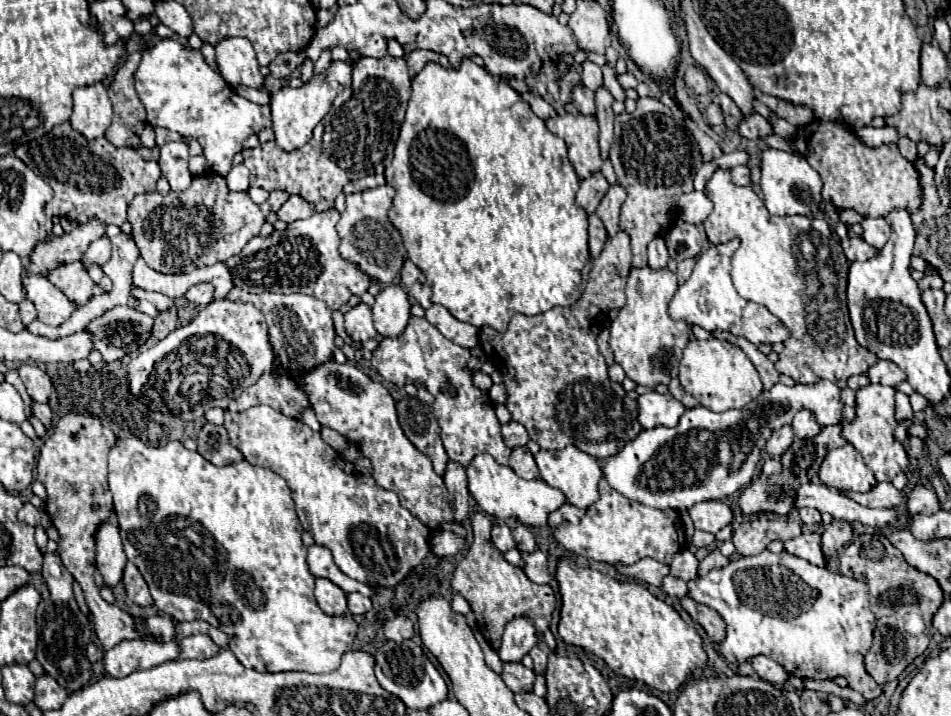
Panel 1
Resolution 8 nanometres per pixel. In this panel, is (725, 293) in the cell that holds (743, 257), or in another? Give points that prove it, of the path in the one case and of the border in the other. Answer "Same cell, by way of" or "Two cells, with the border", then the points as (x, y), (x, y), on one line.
Two cells, with the border (710, 244), (723, 244), (733, 239), (739, 239), (739, 248), (734, 252), (731, 259), (732, 282), (742, 298), (766, 306), (775, 316)

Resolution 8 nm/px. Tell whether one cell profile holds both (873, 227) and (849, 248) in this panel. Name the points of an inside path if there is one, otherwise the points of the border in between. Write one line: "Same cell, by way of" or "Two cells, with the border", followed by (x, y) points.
Two cells, with the border (861, 236), (862, 238), (864, 238), (866, 242), (868, 242), (870, 246), (874, 246), (874, 248), (877, 248), (879, 251)

